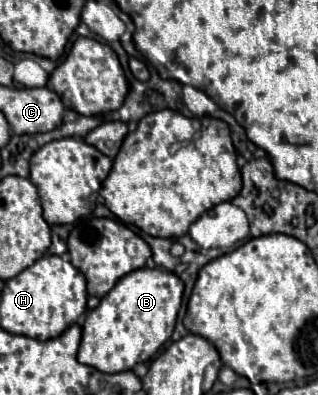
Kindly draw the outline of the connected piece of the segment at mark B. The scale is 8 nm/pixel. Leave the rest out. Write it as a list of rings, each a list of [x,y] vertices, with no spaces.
[[[137,269],[121,277],[99,305],[87,311],[77,359],[101,373],[119,373],[149,361],[171,337],[183,299],[183,281],[163,269]]]

